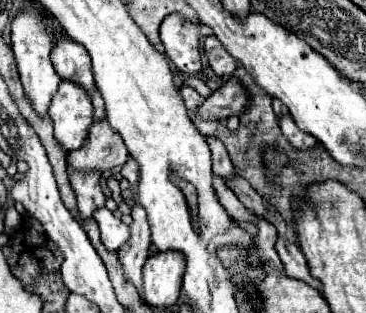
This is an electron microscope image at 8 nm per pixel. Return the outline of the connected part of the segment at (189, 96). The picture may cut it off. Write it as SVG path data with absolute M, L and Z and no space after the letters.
M183 87L181 89L181 97L183 97L183 101L185 101L185 105L187 105L189 111L199 109L203 105L203 101L205 101L193 87Z

